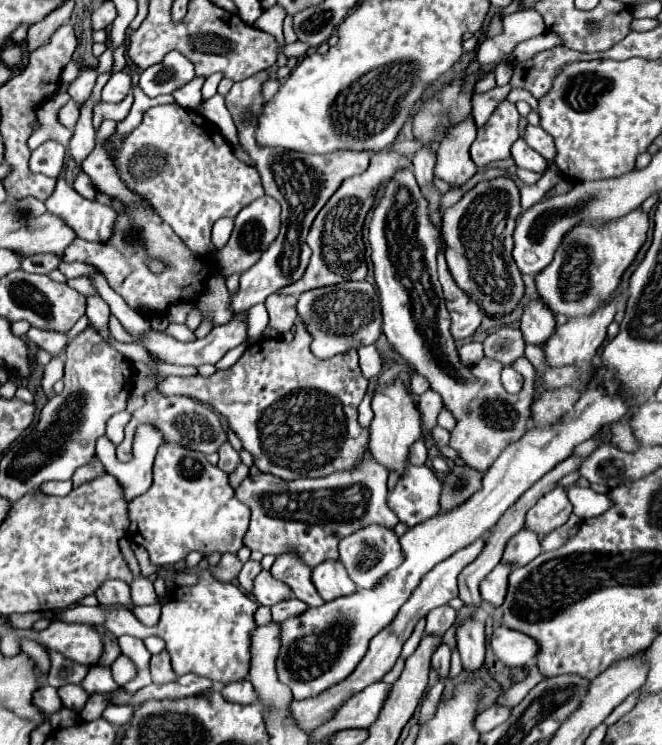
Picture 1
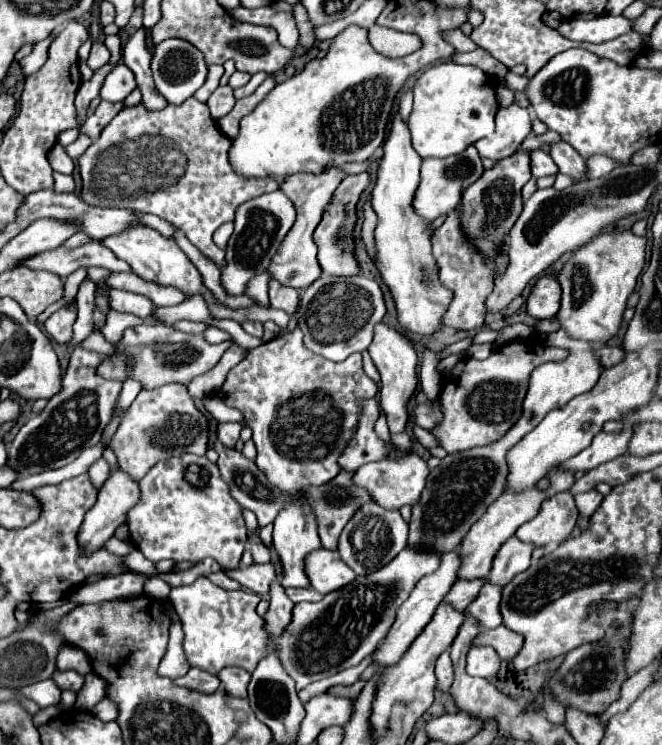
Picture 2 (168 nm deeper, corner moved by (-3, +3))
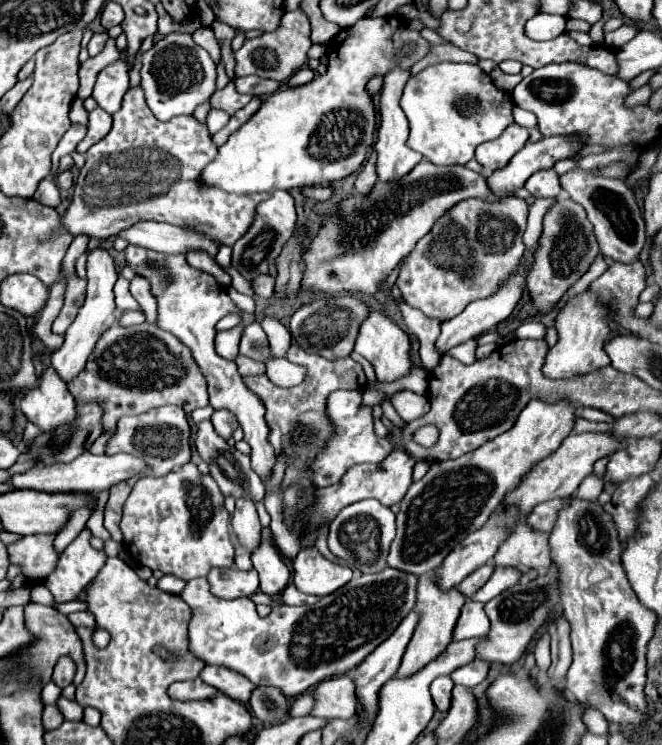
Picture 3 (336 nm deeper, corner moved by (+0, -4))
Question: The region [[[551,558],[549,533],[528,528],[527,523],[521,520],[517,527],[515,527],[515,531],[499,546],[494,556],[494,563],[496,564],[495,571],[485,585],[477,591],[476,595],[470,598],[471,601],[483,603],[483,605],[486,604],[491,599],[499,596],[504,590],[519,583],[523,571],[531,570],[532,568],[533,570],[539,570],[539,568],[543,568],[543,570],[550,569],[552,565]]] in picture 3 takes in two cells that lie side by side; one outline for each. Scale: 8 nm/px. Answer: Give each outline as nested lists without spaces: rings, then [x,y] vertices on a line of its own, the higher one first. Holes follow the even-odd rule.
[[[520,521],[515,531],[503,541],[494,556],[496,566],[516,570],[543,570],[552,565],[549,533],[539,532]]]
[[[496,566],[491,578],[477,591],[476,595],[470,598],[471,601],[483,603],[483,605],[486,604],[491,599],[499,596],[504,590],[519,583],[522,574],[523,570]]]

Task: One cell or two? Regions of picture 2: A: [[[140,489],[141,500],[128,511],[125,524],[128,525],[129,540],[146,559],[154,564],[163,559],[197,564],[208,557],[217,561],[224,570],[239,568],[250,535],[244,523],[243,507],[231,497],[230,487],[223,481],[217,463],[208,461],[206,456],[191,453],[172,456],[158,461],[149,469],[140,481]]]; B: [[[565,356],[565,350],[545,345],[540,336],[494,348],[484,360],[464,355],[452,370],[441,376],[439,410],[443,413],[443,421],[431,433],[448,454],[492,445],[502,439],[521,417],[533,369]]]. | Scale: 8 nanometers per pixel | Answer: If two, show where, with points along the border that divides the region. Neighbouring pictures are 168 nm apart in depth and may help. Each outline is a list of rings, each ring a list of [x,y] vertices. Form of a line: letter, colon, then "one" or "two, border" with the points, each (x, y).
A: one
B: one

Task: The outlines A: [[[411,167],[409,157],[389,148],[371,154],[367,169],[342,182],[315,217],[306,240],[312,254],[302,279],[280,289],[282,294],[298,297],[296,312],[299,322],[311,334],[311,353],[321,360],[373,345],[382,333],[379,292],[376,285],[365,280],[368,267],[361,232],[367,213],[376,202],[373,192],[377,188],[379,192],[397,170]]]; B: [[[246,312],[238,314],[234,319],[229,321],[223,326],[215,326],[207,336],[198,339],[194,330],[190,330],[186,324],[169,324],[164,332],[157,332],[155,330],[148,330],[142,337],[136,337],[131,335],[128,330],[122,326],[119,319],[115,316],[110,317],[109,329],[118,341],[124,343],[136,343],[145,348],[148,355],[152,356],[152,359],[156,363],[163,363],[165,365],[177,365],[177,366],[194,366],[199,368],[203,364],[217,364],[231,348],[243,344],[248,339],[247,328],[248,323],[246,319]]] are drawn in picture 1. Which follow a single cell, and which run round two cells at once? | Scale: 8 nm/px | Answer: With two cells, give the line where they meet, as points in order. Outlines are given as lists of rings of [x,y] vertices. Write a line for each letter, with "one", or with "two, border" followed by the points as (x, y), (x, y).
A: two, border (364, 280), (347, 280), (330, 285), (312, 287), (297, 296)
B: two, border (163, 332), (169, 333), (180, 341), (198, 339)

